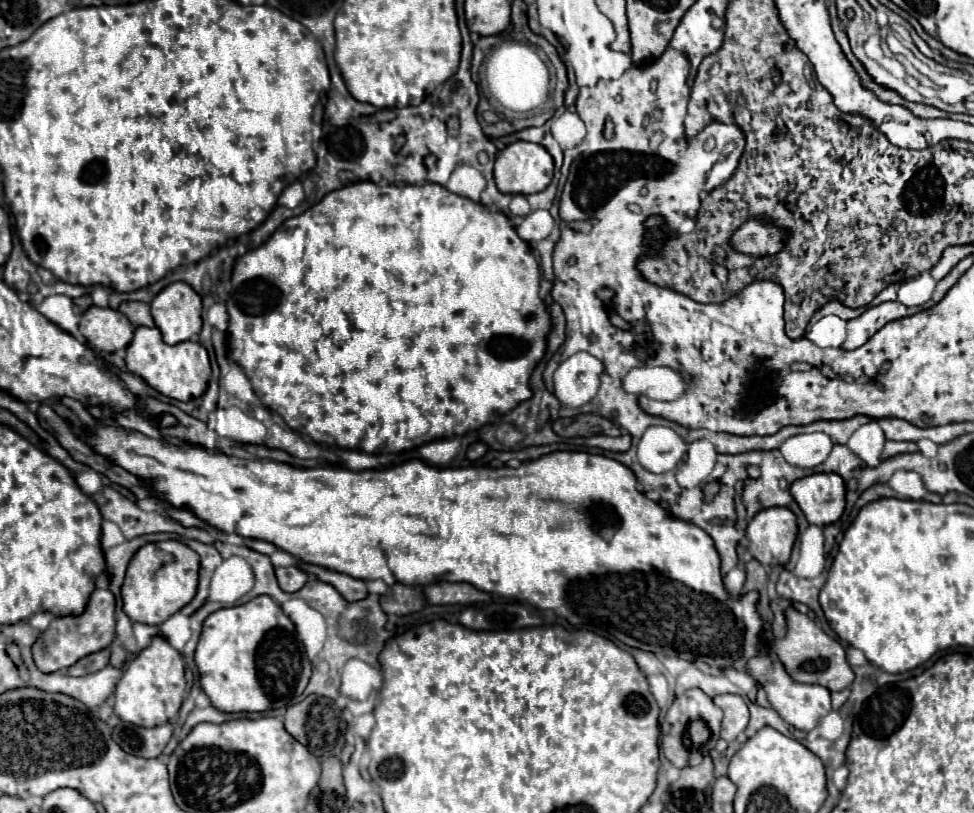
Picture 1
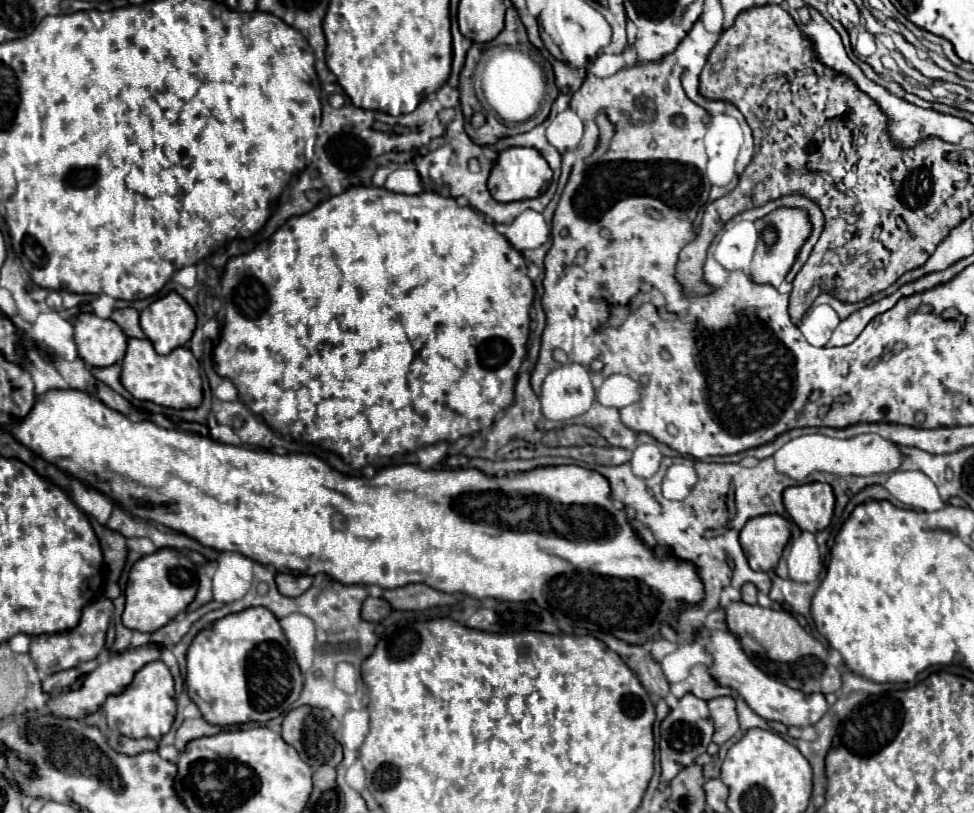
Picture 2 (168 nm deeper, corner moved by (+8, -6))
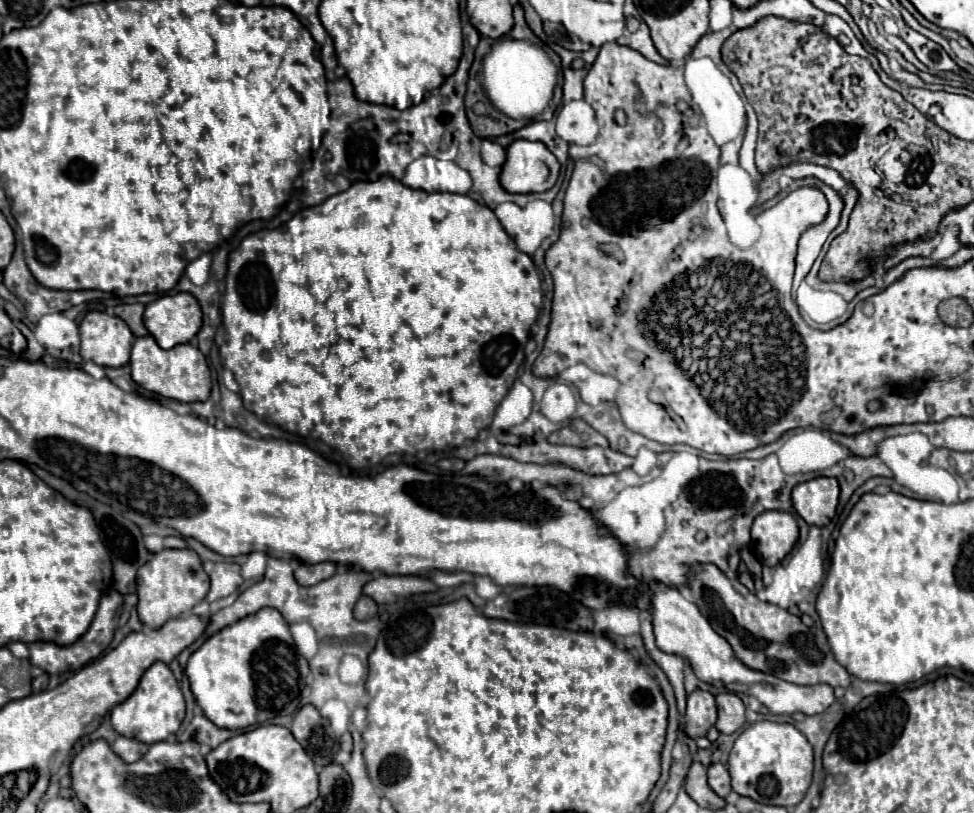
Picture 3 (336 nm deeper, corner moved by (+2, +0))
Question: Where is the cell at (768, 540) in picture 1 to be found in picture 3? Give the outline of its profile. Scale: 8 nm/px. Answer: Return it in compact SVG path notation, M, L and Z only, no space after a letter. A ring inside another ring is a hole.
M762 512L752 524L752 546L764 566L776 566L798 542L798 524L788 512Z

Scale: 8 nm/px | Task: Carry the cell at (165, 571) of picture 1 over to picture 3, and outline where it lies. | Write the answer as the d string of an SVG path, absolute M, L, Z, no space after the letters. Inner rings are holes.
M162 550L154 554L150 562L146 562L138 570L138 616L140 622L152 630L158 630L170 618L178 618L182 614L192 612L192 608L204 600L210 580L202 568L202 560L194 550Z

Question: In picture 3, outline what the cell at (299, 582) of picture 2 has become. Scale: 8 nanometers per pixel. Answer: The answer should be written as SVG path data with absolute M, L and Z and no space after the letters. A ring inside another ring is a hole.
M320 562L320 564L312 564L312 566L300 564L294 574L302 586L312 586L312 584L318 584L318 582L330 578L336 572L336 568L338 568L338 564L334 564L334 562Z

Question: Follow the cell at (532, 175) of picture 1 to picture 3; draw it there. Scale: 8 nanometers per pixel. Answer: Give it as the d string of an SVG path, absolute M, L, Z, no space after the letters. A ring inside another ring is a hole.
M514 140L506 152L508 158L502 166L500 184L508 192L546 192L556 184L560 164L542 142Z

